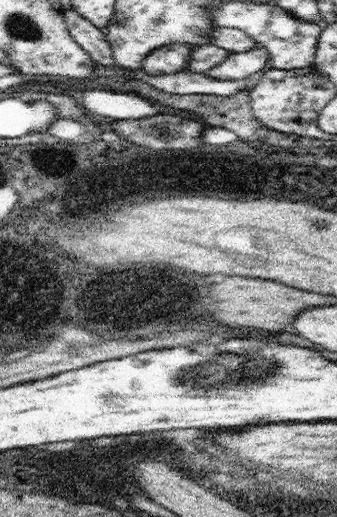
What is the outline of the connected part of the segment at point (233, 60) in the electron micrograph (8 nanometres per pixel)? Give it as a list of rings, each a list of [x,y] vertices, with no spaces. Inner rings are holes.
[[[256,44],[244,53],[230,52],[220,63],[211,67],[207,74],[220,80],[246,79],[252,73],[262,71],[268,60],[269,51],[262,44]]]

